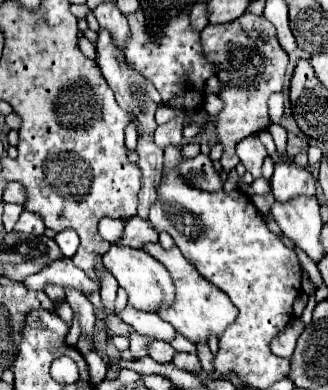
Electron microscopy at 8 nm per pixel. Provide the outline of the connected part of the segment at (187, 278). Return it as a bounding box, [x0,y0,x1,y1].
[142,244,238,344]

